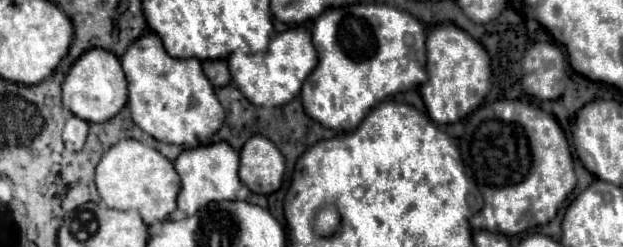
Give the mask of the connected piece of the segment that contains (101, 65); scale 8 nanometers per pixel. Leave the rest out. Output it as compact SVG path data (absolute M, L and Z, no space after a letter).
M91 48L81 54L63 82L63 106L87 122L107 122L125 106L125 102L127 80L123 76L119 58L103 48Z

